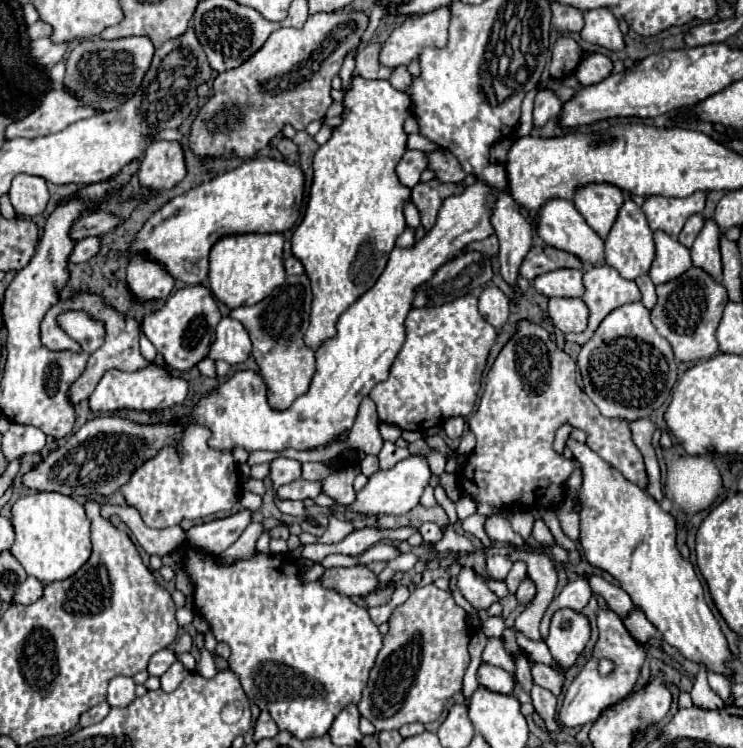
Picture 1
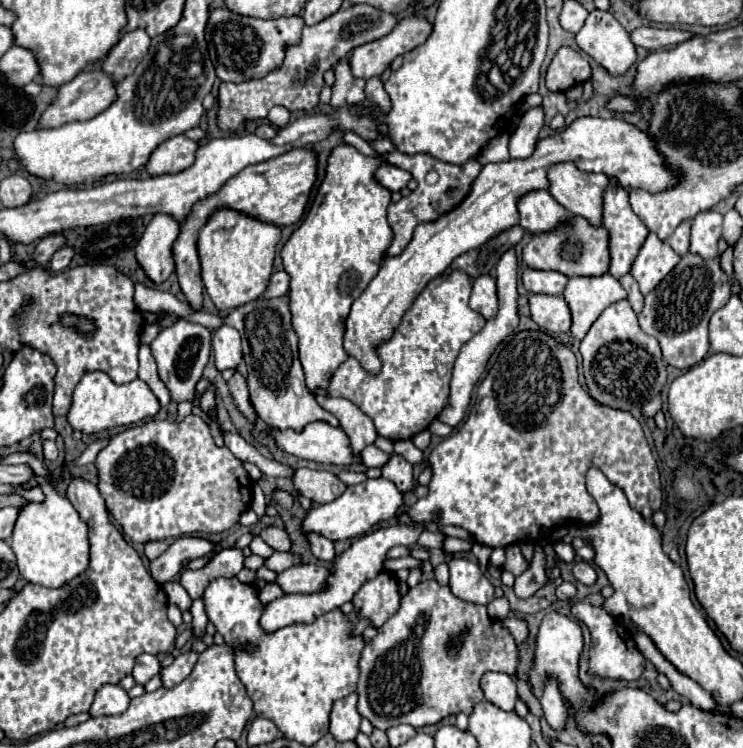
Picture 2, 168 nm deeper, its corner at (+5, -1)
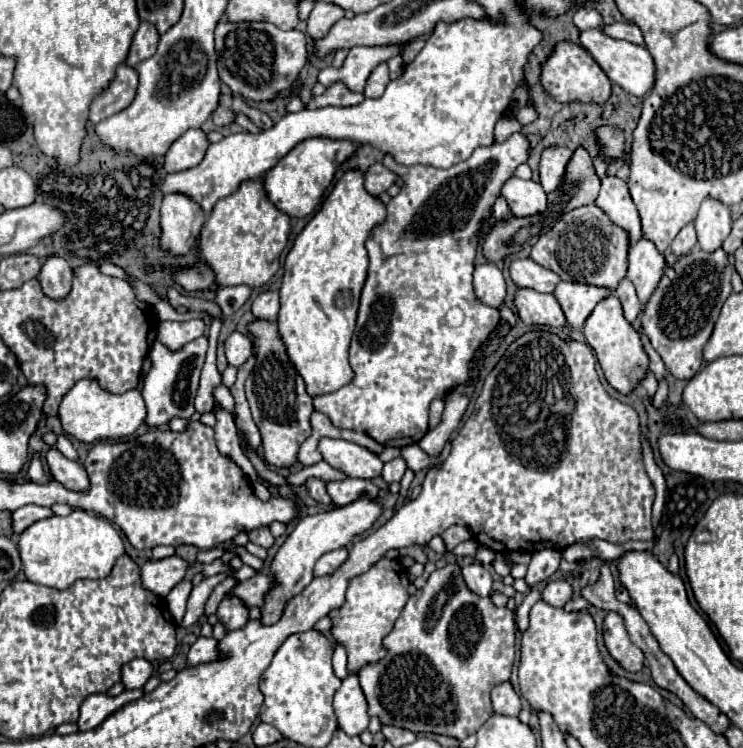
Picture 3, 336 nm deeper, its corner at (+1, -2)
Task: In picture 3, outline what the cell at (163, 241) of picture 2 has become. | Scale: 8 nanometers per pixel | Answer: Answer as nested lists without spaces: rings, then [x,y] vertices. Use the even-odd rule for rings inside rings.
[[[168,194],[160,208],[160,250],[172,256],[190,252],[204,224],[202,208],[184,194]]]

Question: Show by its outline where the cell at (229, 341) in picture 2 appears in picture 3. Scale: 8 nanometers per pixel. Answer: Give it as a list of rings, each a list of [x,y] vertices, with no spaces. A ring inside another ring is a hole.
[[[232,332],[226,338],[224,348],[226,348],[226,358],[230,366],[242,366],[252,356],[252,342],[246,334],[240,334],[240,332]]]

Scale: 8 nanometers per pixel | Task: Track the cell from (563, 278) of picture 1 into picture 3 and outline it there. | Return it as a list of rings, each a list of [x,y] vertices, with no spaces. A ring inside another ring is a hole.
[[[514,260],[510,266],[510,276],[518,288],[534,288],[538,292],[552,294],[560,276],[548,268],[542,268],[534,260]]]

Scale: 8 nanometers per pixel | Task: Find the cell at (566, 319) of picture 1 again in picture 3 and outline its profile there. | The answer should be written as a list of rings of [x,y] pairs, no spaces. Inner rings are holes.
[[[520,288],[516,292],[514,304],[524,324],[542,324],[556,328],[566,324],[566,316],[554,294],[542,294],[530,288]]]

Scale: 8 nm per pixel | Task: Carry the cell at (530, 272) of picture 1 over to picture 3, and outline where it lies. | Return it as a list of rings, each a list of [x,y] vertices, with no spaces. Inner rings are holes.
[[[588,204],[566,212],[550,232],[540,236],[540,240],[532,246],[530,258],[556,272],[562,280],[606,286],[610,290],[626,276],[626,256],[628,256],[628,236],[622,228],[618,228],[596,204]]]

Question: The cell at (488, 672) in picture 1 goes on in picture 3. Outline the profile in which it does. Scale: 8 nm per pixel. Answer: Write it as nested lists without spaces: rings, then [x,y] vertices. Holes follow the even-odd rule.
[[[502,682],[492,690],[492,706],[496,714],[518,716],[520,712],[520,696],[514,692],[510,682]]]

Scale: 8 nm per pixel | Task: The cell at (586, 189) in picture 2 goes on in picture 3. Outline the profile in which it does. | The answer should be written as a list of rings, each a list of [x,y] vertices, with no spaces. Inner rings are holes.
[[[548,148],[542,152],[540,160],[540,184],[546,194],[556,192],[560,186],[564,186],[566,180],[566,166],[572,158],[572,152],[568,148]]]

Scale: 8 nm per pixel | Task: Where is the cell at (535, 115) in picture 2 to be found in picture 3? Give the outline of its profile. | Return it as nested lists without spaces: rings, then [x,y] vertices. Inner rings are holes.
[[[522,132],[512,134],[502,144],[492,144],[488,148],[474,150],[474,154],[468,160],[464,160],[464,162],[460,162],[460,164],[456,164],[456,166],[452,166],[448,170],[432,168],[432,166],[422,166],[422,164],[402,166],[402,164],[396,164],[392,160],[392,156],[388,156],[388,154],[384,156],[382,164],[388,170],[396,172],[404,180],[404,186],[402,186],[400,194],[394,196],[388,202],[388,206],[386,206],[386,210],[388,210],[386,222],[382,226],[376,226],[372,230],[372,236],[366,242],[366,250],[368,250],[368,256],[370,256],[370,268],[368,268],[368,278],[366,278],[366,284],[364,284],[364,290],[362,290],[362,298],[360,298],[358,324],[356,324],[356,330],[354,330],[354,336],[352,336],[350,343],[350,366],[354,370],[354,378],[344,388],[314,398],[314,408],[318,412],[324,412],[326,416],[330,416],[332,424],[336,424],[338,428],[350,428],[350,430],[366,432],[368,436],[372,436],[382,446],[396,446],[396,448],[402,448],[402,446],[408,446],[408,444],[416,444],[428,432],[428,406],[430,406],[430,402],[434,398],[444,398],[456,384],[460,384],[460,380],[464,380],[464,376],[468,376],[468,360],[474,356],[476,344],[480,344],[480,340],[484,340],[484,336],[500,320],[500,312],[496,308],[488,308],[488,306],[480,304],[476,300],[476,296],[474,296],[474,290],[472,290],[474,258],[476,258],[476,250],[478,250],[478,238],[476,238],[476,234],[480,230],[480,222],[490,216],[492,200],[496,200],[496,196],[500,194],[500,188],[504,186],[504,182],[512,176],[512,172],[514,172],[514,168],[518,164],[522,164],[522,162],[528,160],[528,156],[530,156],[530,142],[528,142],[528,138]],[[452,310],[458,310],[460,316],[458,318],[456,316],[450,316]]]

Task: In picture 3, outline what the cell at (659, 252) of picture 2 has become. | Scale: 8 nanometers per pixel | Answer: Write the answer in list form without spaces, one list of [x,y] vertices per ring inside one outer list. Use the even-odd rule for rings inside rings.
[[[644,238],[630,248],[626,278],[636,286],[638,298],[642,302],[650,300],[664,270],[666,270],[666,258],[662,252],[658,252],[652,240]]]

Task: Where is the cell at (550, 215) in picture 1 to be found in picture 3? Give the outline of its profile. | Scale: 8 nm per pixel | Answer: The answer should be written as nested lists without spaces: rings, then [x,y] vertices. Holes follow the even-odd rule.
[[[510,178],[502,186],[502,196],[508,200],[508,206],[514,216],[534,216],[542,214],[548,208],[548,196],[542,188],[542,184],[534,180],[520,180]]]

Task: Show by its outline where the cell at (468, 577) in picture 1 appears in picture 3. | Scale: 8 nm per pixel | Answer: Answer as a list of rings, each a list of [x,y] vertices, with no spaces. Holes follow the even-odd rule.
[[[472,562],[472,564],[464,566],[462,574],[464,574],[466,586],[474,594],[478,594],[482,598],[490,596],[490,592],[492,592],[492,576],[490,576],[490,572],[480,562]]]

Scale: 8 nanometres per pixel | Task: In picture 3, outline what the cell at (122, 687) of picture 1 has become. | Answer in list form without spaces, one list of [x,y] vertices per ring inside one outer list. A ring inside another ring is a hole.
[[[126,690],[120,696],[108,696],[108,694],[92,694],[84,700],[80,706],[80,718],[78,718],[78,728],[80,730],[92,730],[100,726],[110,714],[122,710],[128,702],[142,698],[142,690]]]

